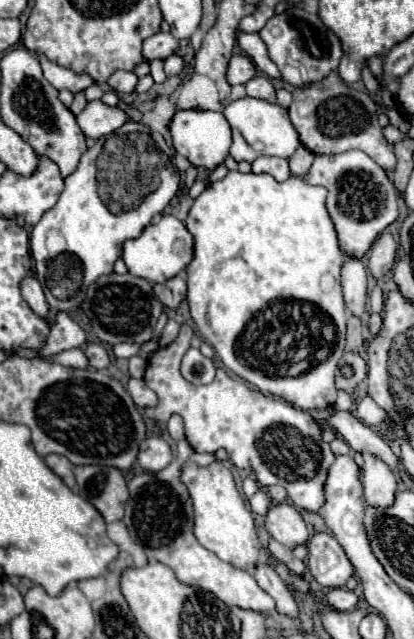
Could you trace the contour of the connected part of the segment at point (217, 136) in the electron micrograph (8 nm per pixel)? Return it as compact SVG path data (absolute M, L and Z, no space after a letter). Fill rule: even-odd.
M177 110L169 122L169 132L173 138L173 148L177 154L185 156L193 166L213 170L229 154L231 128L221 112L211 110Z

